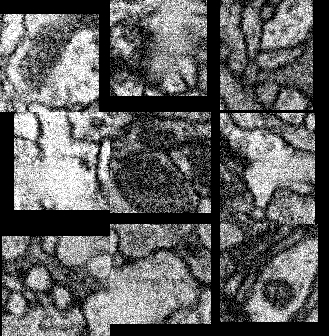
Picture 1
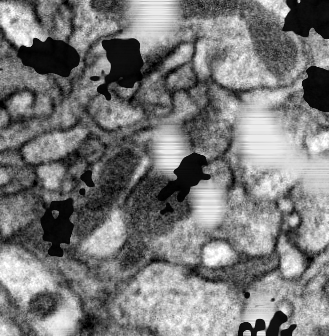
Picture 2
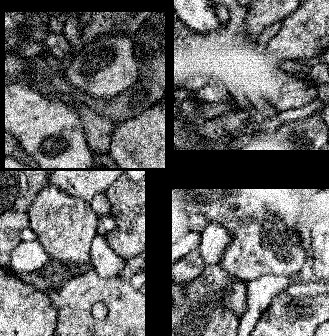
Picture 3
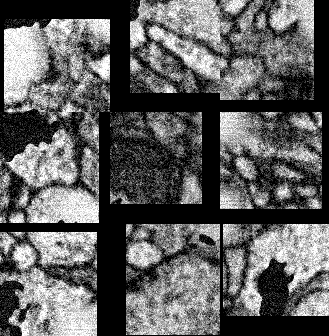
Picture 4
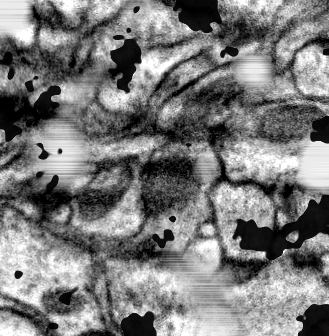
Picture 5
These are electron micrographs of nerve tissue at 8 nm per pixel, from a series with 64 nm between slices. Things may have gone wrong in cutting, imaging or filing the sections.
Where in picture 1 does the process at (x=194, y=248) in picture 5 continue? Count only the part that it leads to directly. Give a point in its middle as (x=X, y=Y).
(x=101, y=265)

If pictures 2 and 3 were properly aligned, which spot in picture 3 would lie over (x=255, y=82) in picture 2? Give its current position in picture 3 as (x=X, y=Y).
(x=262, y=270)

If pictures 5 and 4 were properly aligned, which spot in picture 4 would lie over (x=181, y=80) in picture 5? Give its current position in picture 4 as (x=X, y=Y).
(x=158, y=63)

